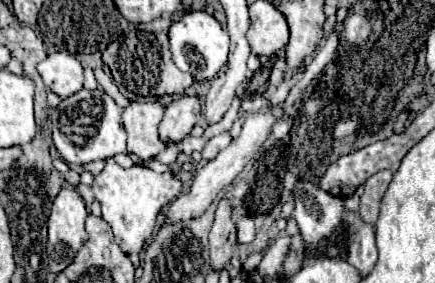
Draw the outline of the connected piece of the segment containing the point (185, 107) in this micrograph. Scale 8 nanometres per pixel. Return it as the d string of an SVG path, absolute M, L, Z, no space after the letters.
M181 96L173 100L159 124L159 136L165 142L181 142L201 118L199 96Z

